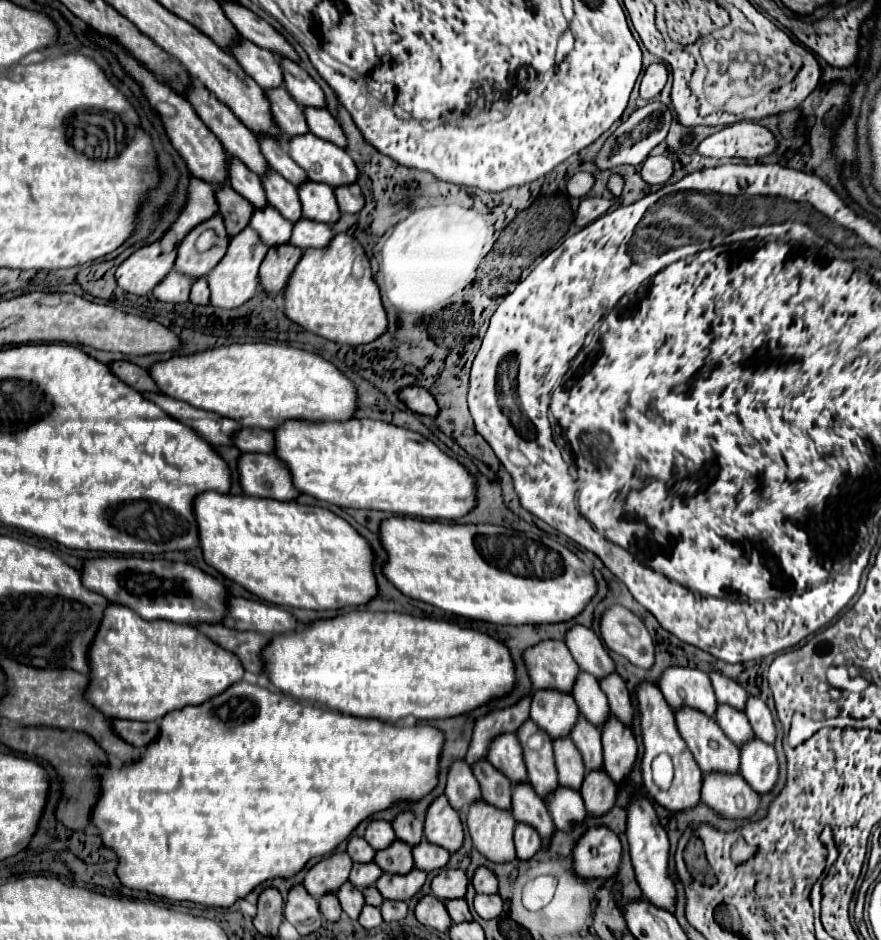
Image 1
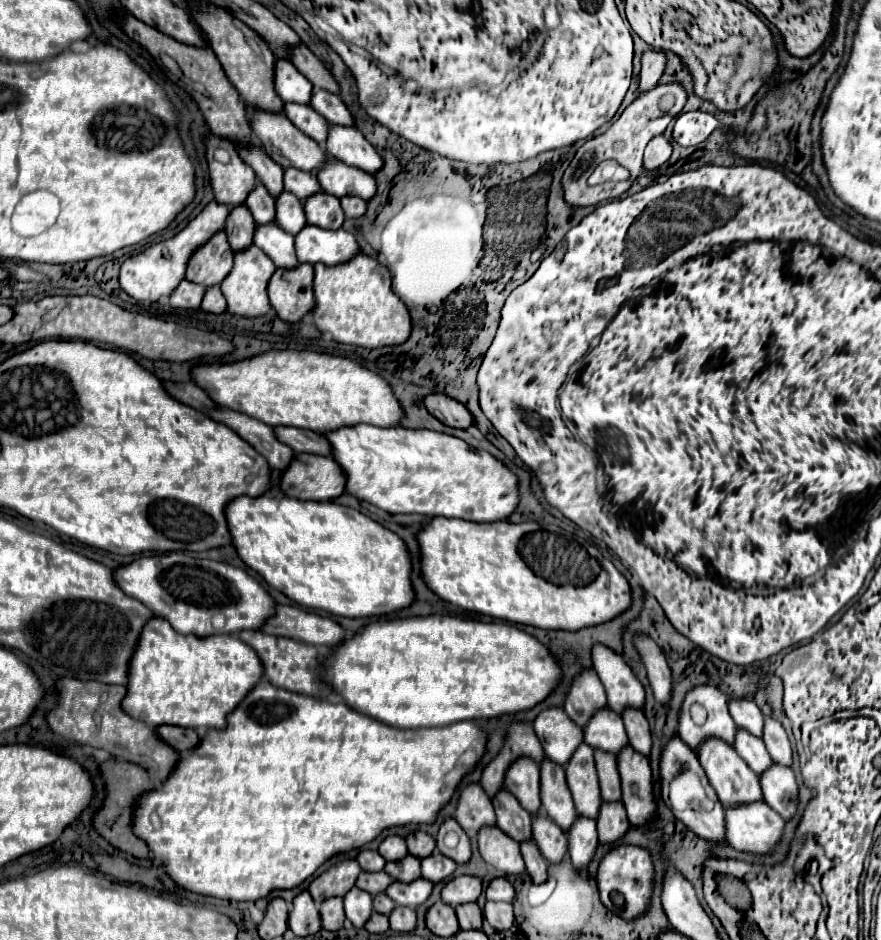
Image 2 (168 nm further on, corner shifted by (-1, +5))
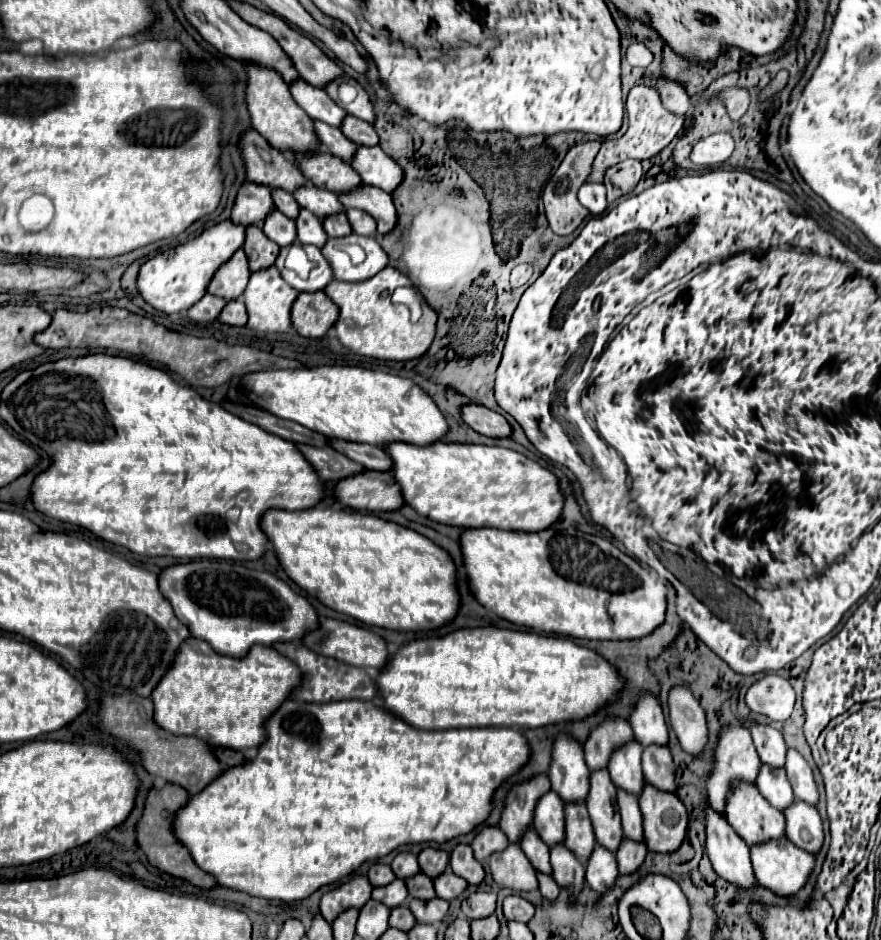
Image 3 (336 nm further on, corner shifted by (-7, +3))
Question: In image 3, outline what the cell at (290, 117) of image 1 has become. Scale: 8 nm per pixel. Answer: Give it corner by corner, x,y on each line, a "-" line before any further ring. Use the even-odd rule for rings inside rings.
314,121
314,129
316,129
316,137
318,137
322,149
326,149
328,153
332,153
332,155
336,155
336,157
340,157
344,161
350,161
350,157
354,155
356,147
358,147
356,143
346,139
340,129
330,127
328,123

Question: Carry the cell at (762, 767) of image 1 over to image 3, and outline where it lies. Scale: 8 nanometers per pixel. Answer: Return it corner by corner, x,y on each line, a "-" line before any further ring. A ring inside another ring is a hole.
794,799
784,813
786,819
786,835
792,843
806,849
808,853
816,853
822,845
822,819
816,807

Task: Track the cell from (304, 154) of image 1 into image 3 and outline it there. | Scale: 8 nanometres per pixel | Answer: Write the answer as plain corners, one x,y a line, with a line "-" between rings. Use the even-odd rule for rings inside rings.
362,183
362,187
354,187
354,191
346,191
338,195
338,201
346,209
356,207
368,211
376,219
380,233
386,233
396,225
396,209
392,205
392,197
390,193
378,187
368,187
366,183

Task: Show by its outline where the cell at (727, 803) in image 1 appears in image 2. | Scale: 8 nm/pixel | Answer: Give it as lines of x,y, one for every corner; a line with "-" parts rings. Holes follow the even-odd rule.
764,801
724,809
726,835
740,853
772,855
784,833
784,819

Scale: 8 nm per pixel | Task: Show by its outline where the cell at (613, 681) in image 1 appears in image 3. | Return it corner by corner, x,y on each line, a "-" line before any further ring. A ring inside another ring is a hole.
648,745
642,751
642,769
648,783
662,791
674,791
674,763
668,747
664,745

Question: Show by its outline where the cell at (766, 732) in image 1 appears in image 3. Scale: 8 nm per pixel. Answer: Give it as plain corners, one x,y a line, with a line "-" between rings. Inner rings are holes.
792,747
786,749
786,773
794,789
794,797
800,801
806,801
810,805
818,803
818,789
812,777
812,769
806,763
806,759
794,751

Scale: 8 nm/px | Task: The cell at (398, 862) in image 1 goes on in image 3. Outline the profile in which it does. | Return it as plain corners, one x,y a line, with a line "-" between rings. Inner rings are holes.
418,873
418,875
412,875
410,879
404,879
404,883
408,887
410,897
416,897
416,899
432,899
432,897
436,897
432,879
428,875

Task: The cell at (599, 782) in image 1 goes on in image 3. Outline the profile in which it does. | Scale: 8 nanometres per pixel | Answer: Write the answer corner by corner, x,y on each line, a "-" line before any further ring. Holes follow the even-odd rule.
622,839
622,847
618,847
616,851
616,861
618,861
618,869
620,873
632,873
636,871
646,855
646,845
642,841
630,841
630,839

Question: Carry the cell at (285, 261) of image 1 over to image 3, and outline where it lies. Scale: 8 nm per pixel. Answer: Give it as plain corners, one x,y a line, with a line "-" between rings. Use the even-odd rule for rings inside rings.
324,291
298,293
292,307
292,325
302,337
324,337
338,319
338,307

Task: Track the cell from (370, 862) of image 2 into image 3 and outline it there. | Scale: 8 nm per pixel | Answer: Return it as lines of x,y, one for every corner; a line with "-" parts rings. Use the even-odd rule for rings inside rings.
374,863
374,865
370,865
370,869
368,869
368,879
370,879
370,883
372,883
374,887
380,887
380,885
392,883
392,881
396,879
396,875
394,875
394,871
390,869
390,865

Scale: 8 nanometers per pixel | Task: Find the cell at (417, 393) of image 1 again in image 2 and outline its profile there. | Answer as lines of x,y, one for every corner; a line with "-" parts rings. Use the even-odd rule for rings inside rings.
442,393
428,395
424,399
424,405
436,419
440,419
448,427
468,429
468,427
472,427
476,423
474,415
462,403
458,403
456,399
448,397
448,395
442,395

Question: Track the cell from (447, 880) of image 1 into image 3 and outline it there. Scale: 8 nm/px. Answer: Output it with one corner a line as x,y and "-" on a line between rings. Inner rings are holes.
476,891
476,893
468,895
468,899
462,901
462,913
468,921
488,917
494,913
494,909
496,909
496,895
494,893

